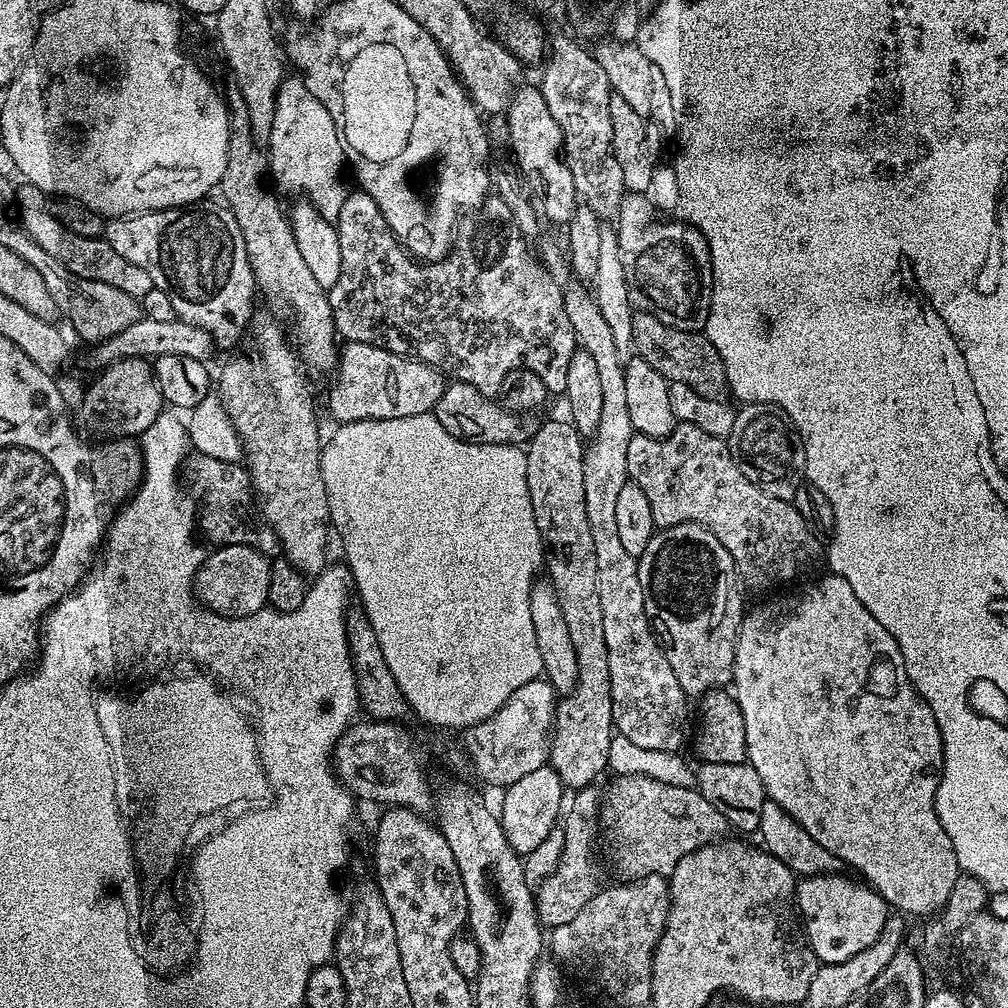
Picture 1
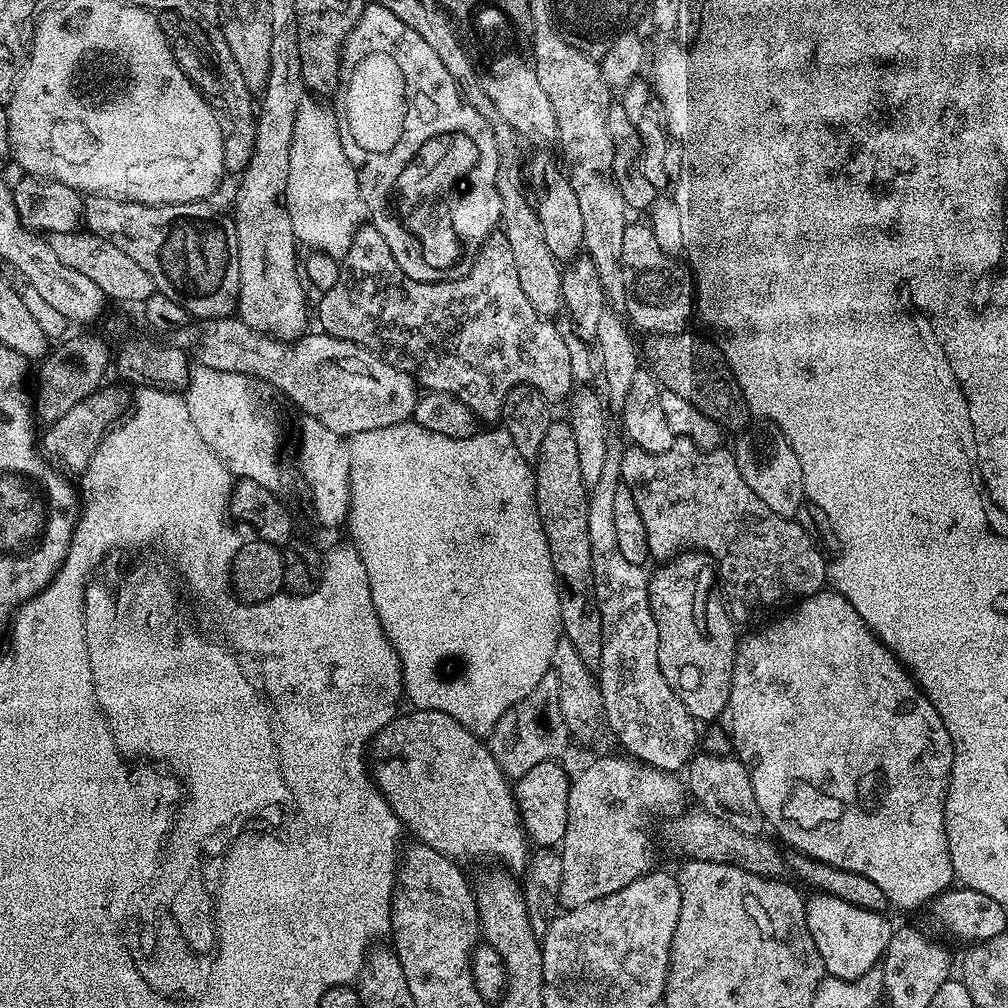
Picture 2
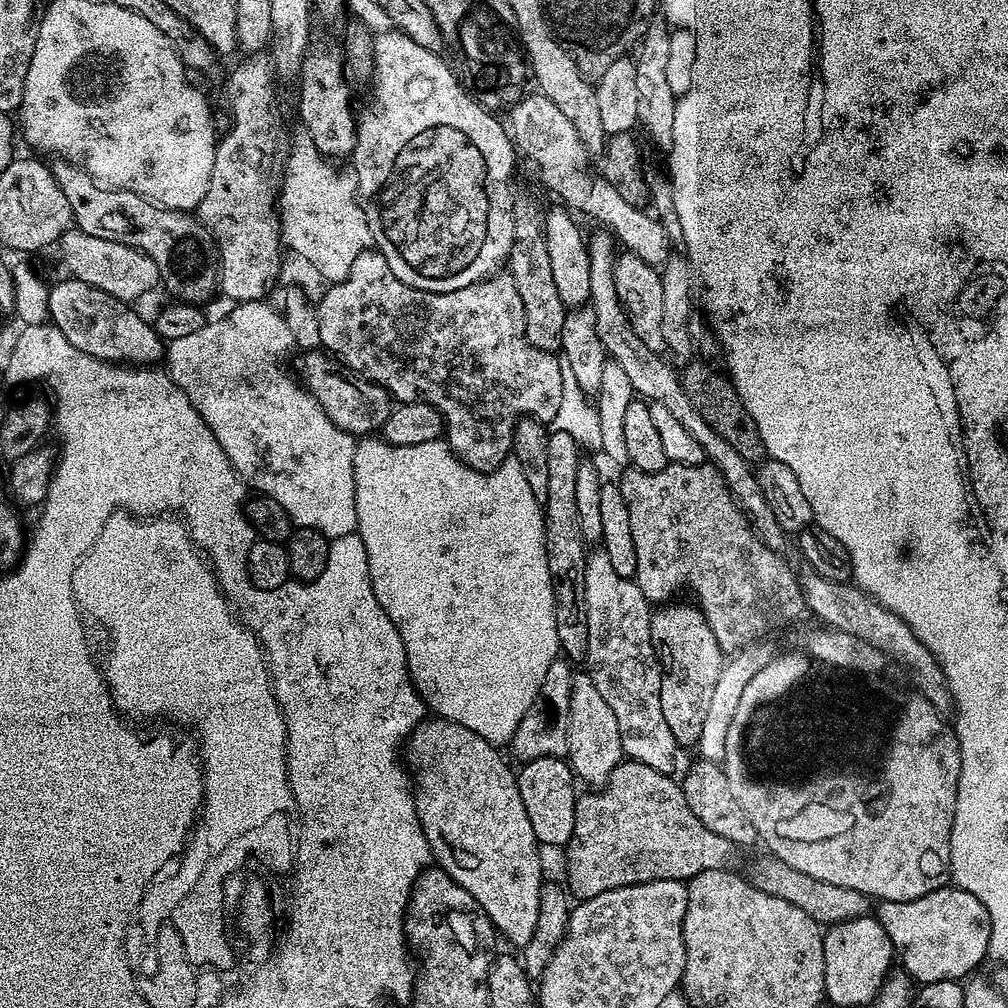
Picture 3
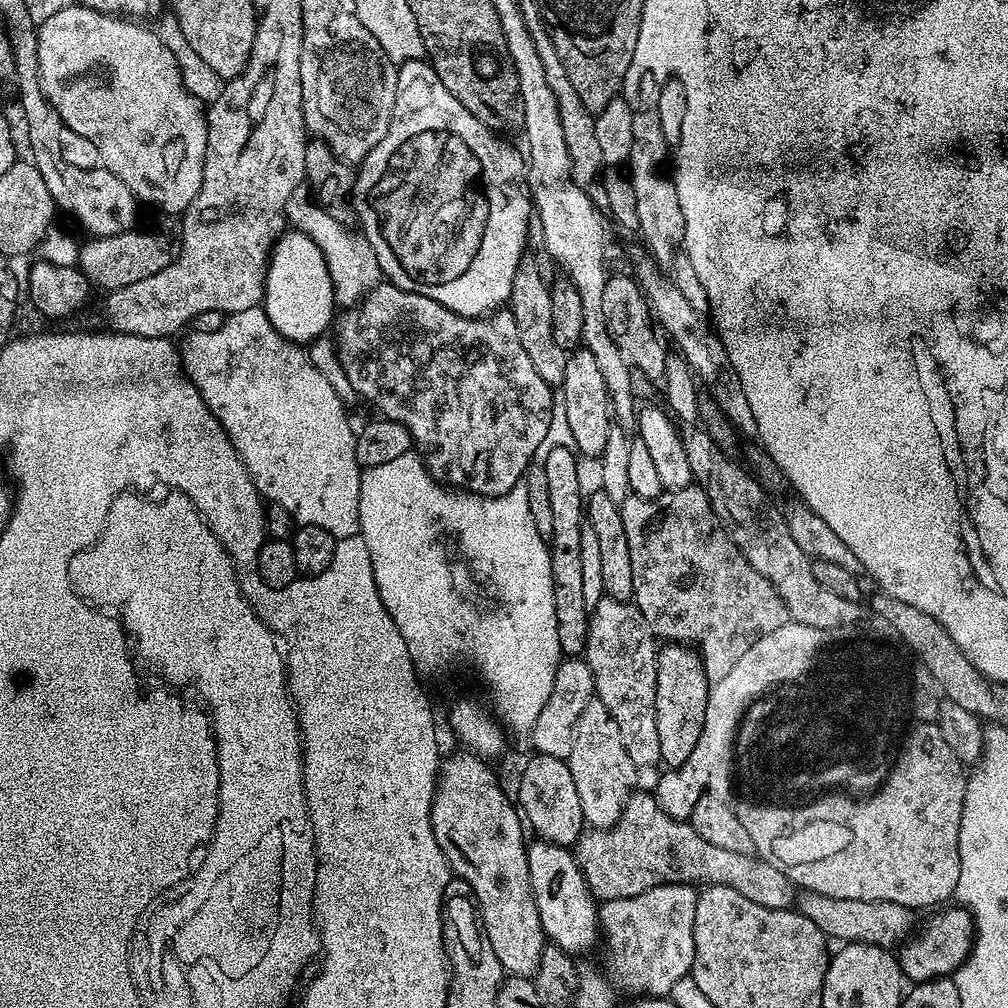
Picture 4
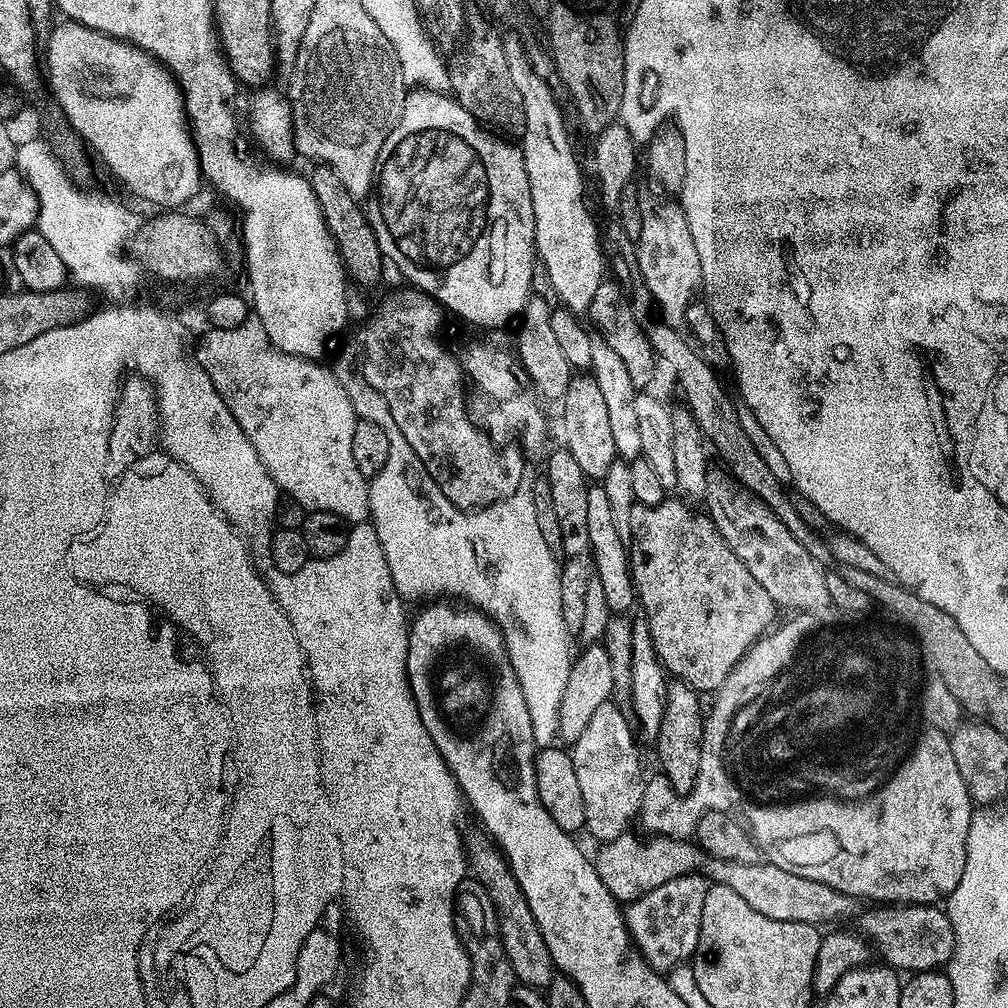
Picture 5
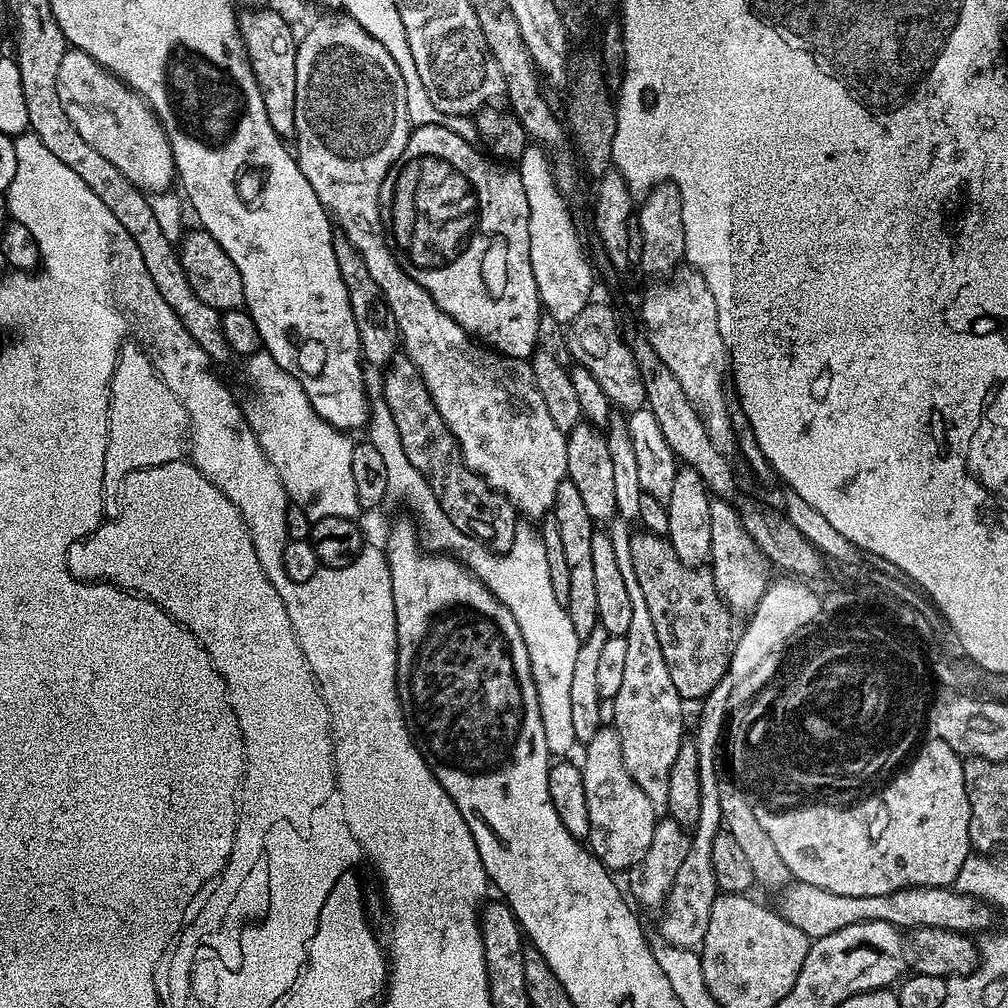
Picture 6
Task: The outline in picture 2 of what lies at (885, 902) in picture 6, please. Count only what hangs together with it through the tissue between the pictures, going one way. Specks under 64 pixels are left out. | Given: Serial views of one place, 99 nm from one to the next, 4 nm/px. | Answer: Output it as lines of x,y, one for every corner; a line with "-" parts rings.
604,756
601,760
586,765
577,776
575,773
571,777
572,785
566,810
566,834
559,849
564,867
560,891
561,909
571,910
586,906
587,903
622,890
624,886
629,886
636,879
652,872
652,863
656,860
656,852
652,849
652,823
655,822
656,816
662,815
663,812
679,813
684,796
686,800
686,788
679,775
620,756

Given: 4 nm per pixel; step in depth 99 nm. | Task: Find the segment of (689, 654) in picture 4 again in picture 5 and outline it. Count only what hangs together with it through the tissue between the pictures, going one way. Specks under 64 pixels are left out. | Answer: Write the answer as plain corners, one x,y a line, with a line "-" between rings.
673,683
666,693
664,701
664,717
660,733
656,736
654,747
660,759
660,768
664,771
667,787
684,796
692,791
698,778
698,762
700,761
700,743
704,729
705,713
700,712
701,697
685,684

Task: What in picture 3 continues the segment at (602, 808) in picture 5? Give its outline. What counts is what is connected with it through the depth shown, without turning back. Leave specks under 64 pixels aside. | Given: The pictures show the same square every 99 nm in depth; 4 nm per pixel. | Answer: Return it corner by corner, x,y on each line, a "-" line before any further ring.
573,671
570,682
570,710
568,711
568,755
577,781
588,783
588,786
602,786
608,775
625,759
622,739
618,730
618,721
602,698
598,686
588,677
587,671

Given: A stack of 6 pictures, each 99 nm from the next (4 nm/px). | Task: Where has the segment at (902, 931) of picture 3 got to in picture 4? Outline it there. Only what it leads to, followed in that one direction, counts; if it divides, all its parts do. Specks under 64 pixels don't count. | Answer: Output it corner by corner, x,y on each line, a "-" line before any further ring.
948,907
940,910
945,910
945,912
937,911
932,914
937,914
937,916
930,917
925,922
924,929
922,929
922,924
919,931
903,941
902,947
899,949
901,952
898,952
898,959
900,961
900,971
909,981
919,982
921,980
939,980
951,977
959,968
960,963
972,951
972,937
974,935
972,913
967,908

